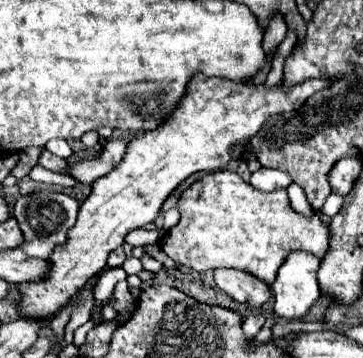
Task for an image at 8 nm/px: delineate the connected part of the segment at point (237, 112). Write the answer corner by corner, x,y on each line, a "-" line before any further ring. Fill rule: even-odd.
201,73
195,75
173,117
157,131
135,135
123,161
93,183
89,197
79,207
79,217
69,231
67,245
55,249
49,259
53,263
51,277
31,285
19,285
21,313
33,319
51,319
69,303
79,287
107,267
109,253
123,245
129,231
145,227
159,215
165,199
189,175
225,169
231,161
231,147
247,143
271,115
299,109
307,97
327,85
329,81
309,79
295,89
283,89
279,85
267,89
265,85
253,87
251,83
235,83
221,77
205,77

